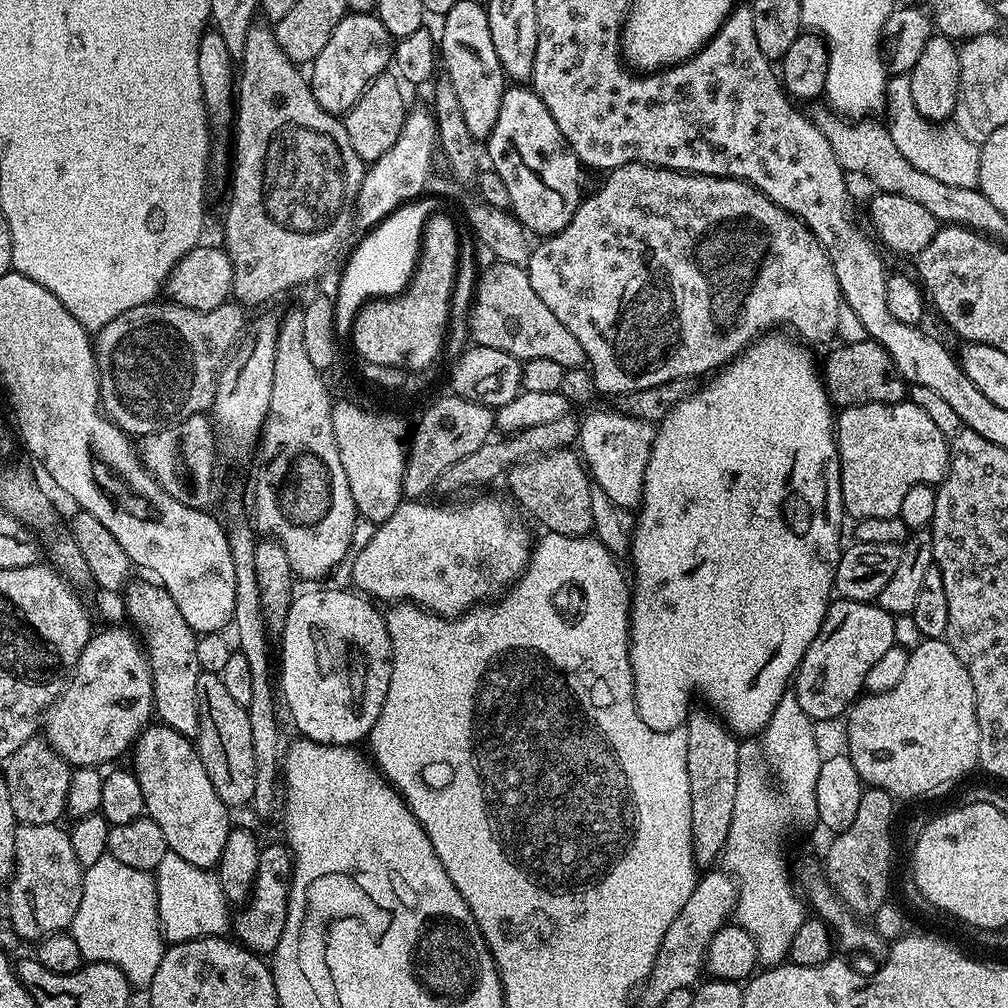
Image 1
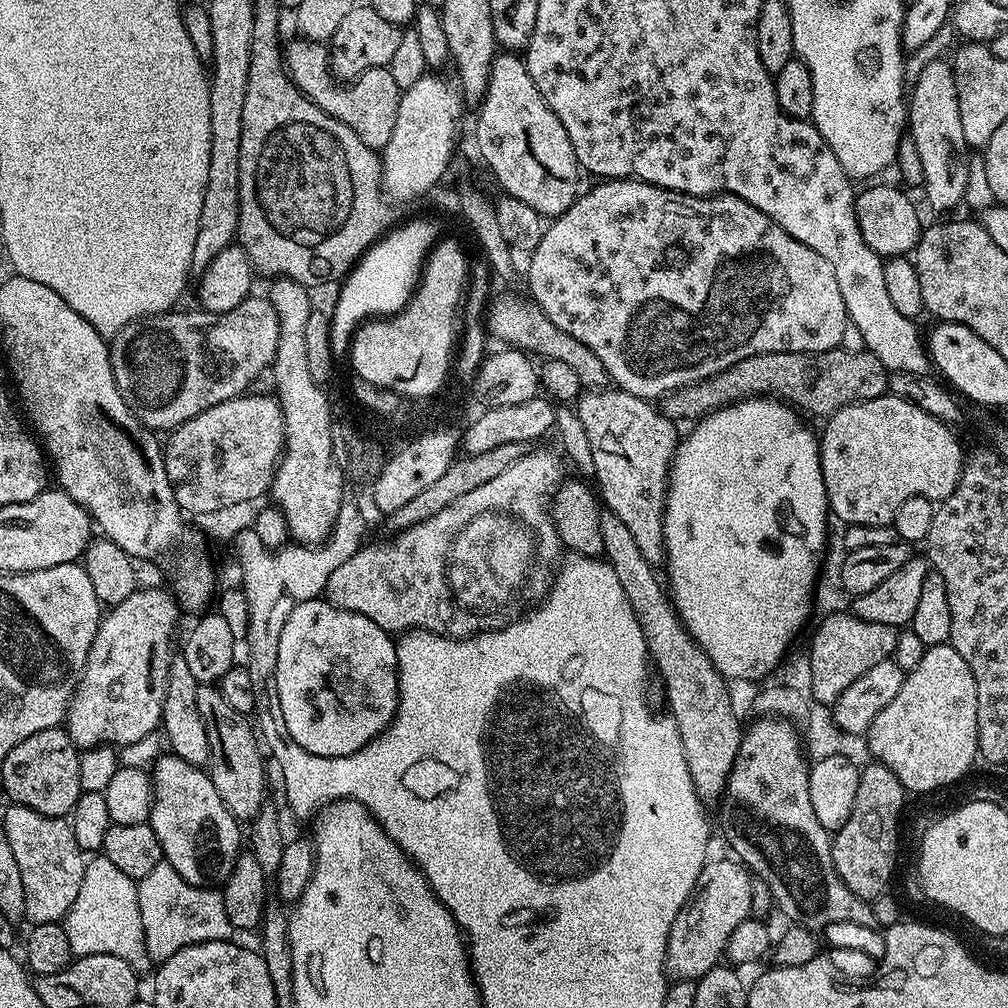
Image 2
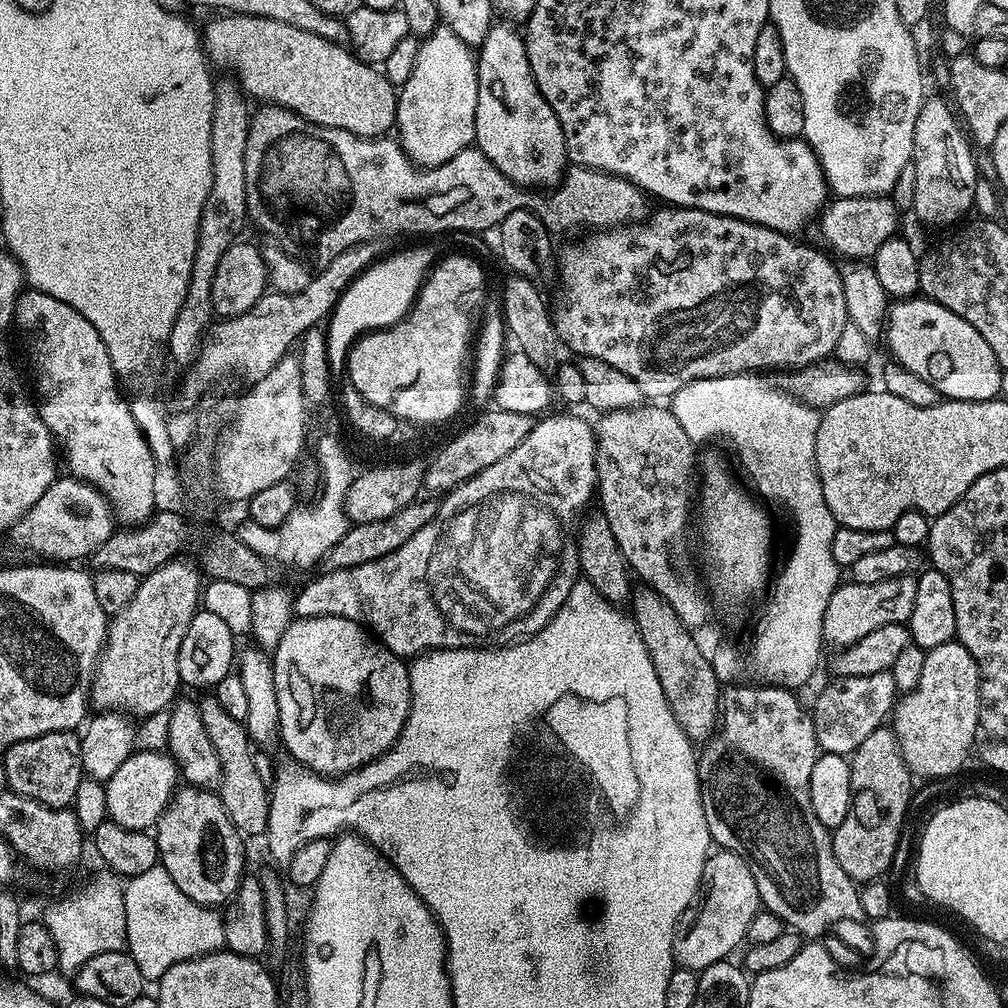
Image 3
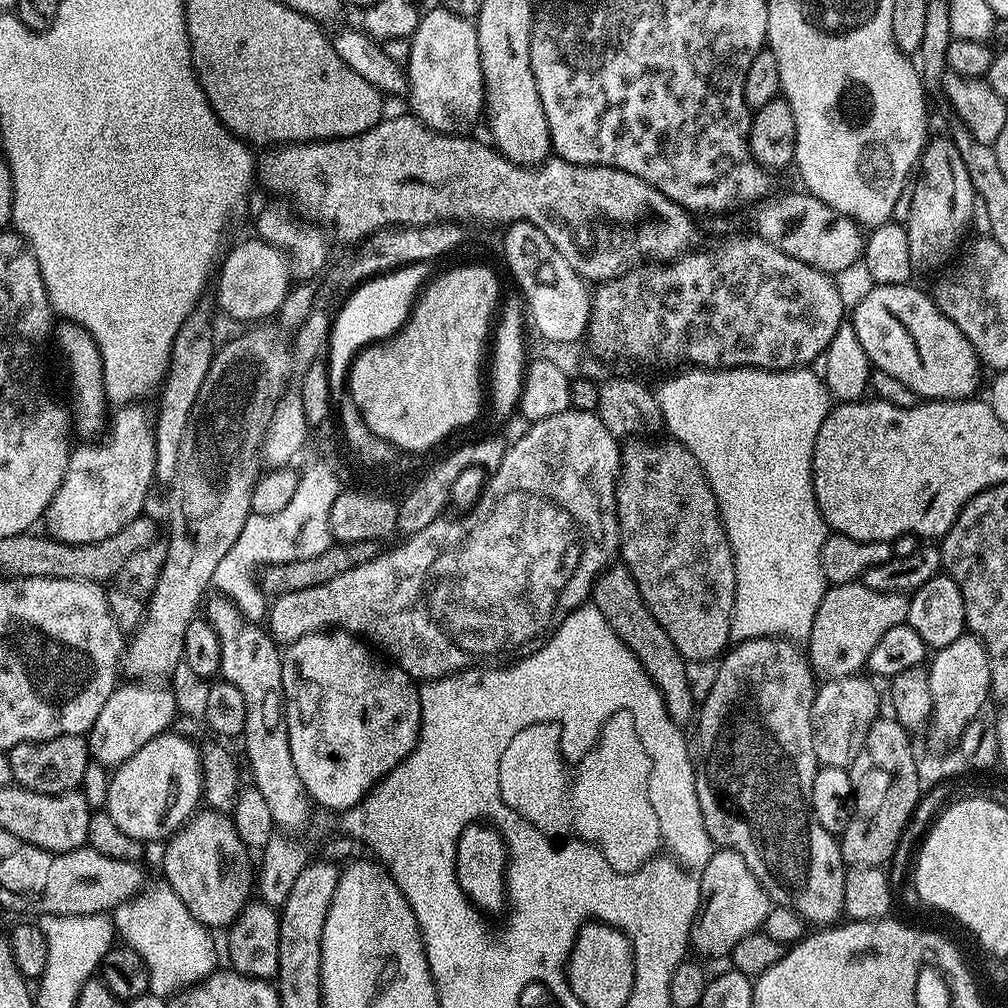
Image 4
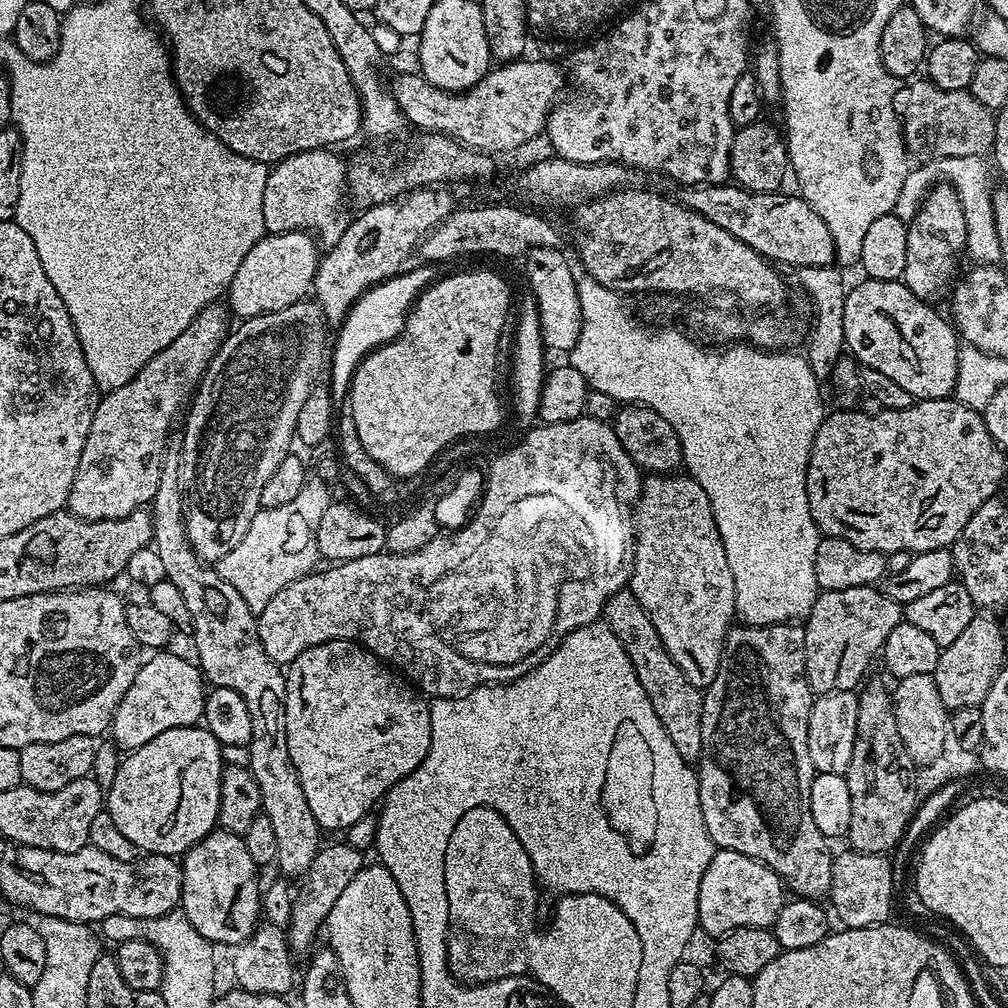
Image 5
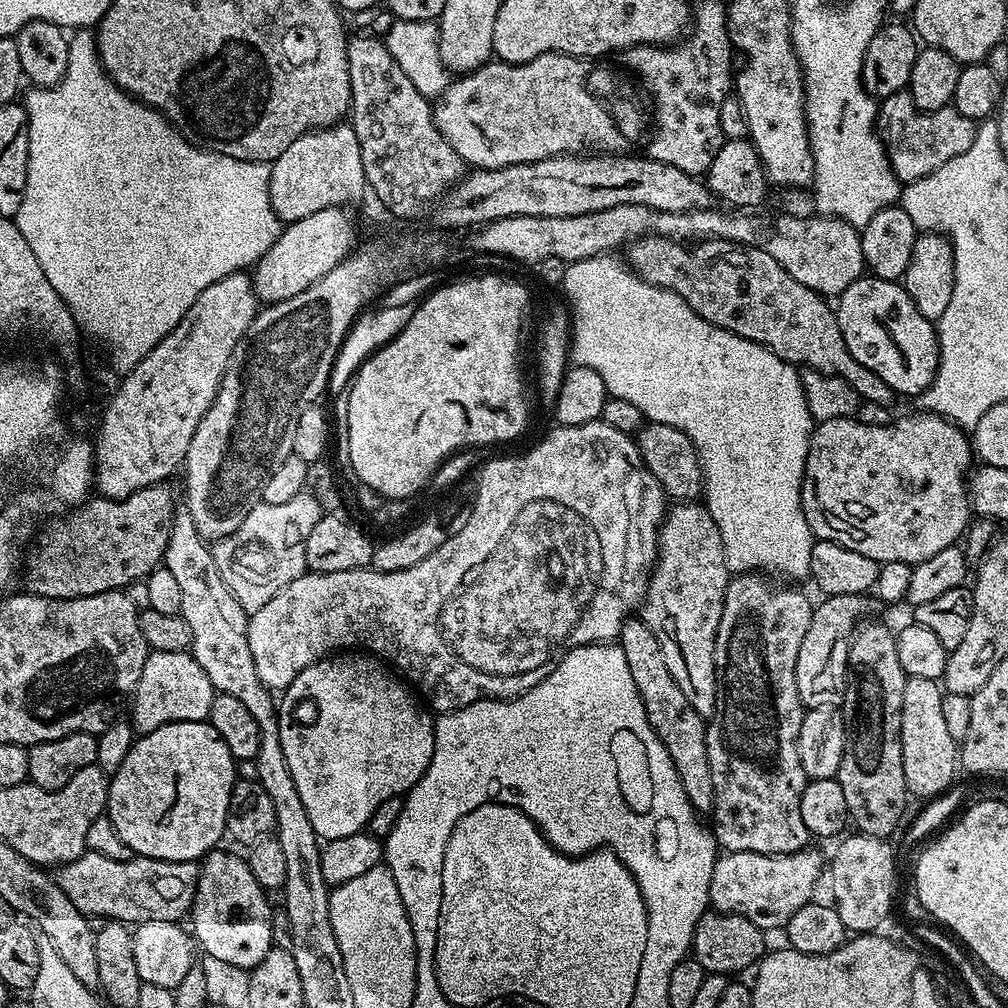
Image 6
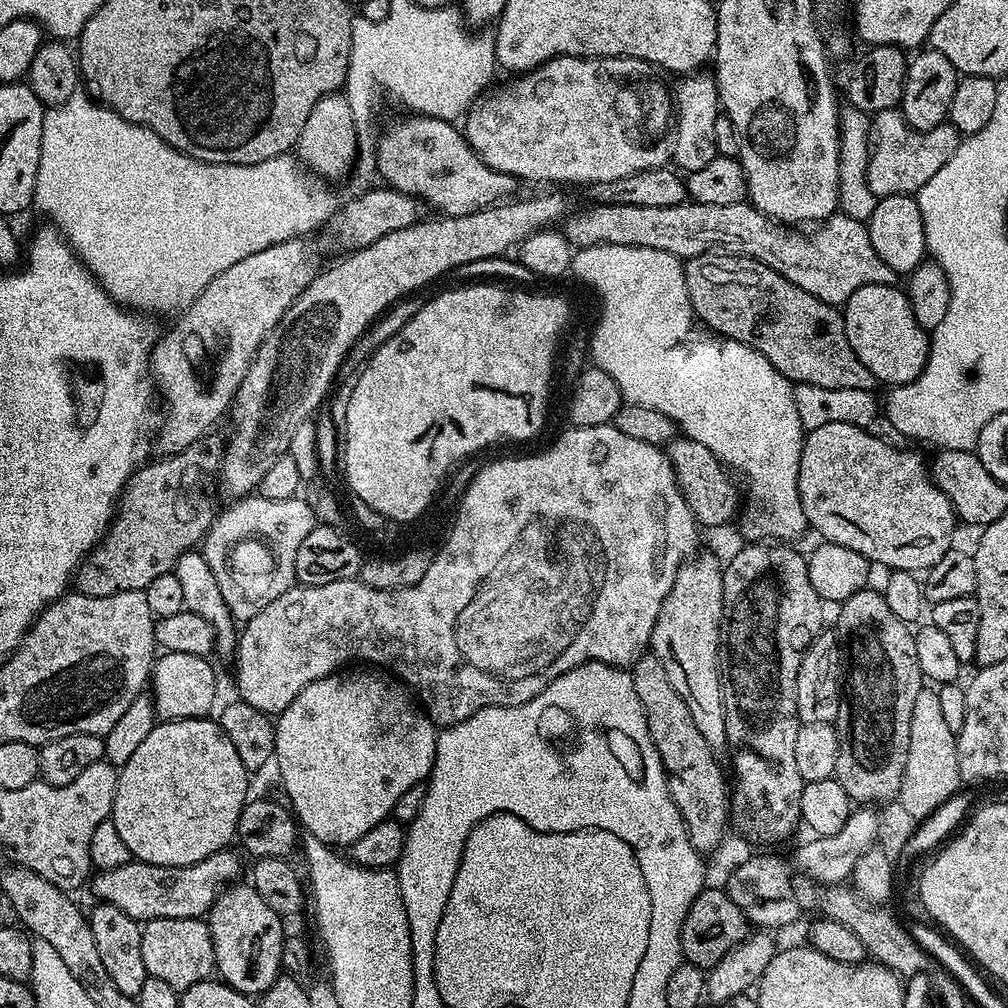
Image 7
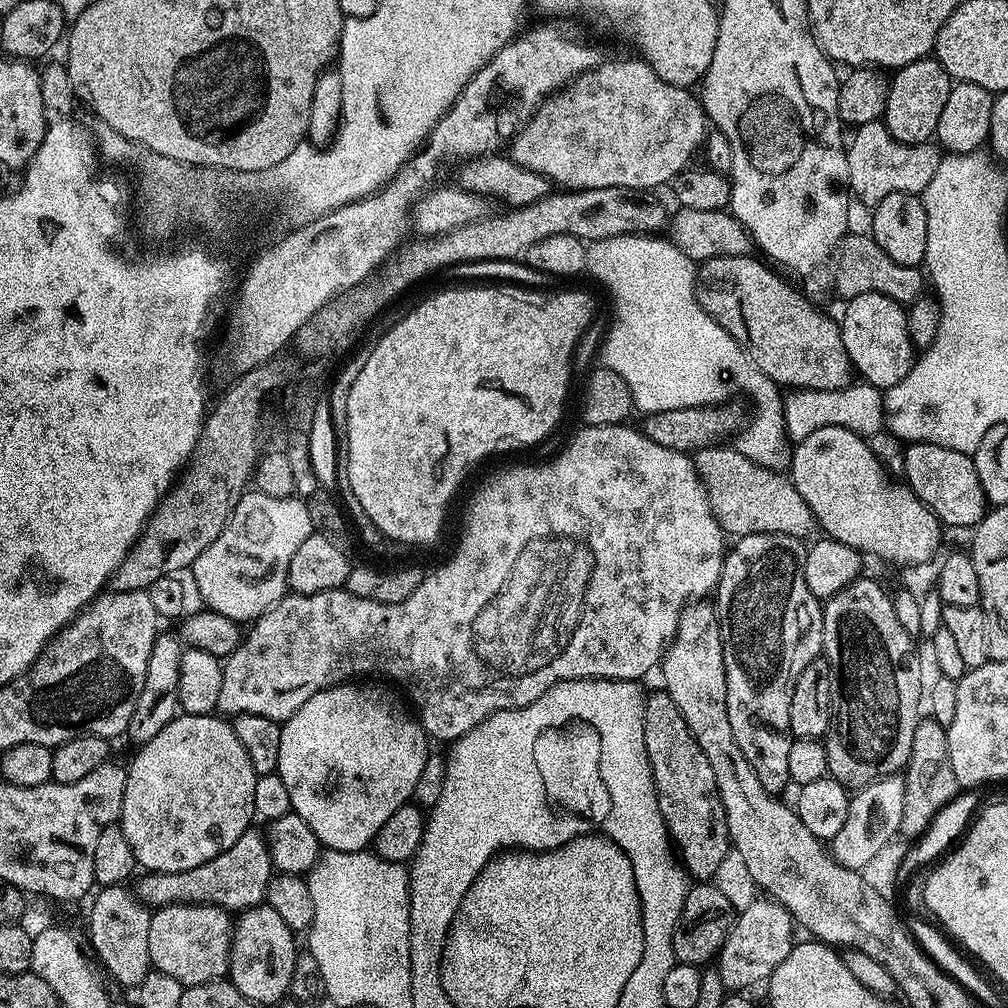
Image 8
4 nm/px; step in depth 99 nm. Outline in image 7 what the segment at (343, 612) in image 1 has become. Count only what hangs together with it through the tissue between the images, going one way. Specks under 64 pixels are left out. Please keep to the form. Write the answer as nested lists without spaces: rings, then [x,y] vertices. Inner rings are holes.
[[[337,670],[326,678],[318,678],[318,682],[310,682],[274,720],[274,764],[280,767],[287,803],[299,827],[329,846],[350,846],[362,838],[366,830],[374,830],[374,826],[389,819],[398,798],[402,798],[410,786],[424,784],[432,775],[436,757],[437,725],[399,679],[380,670],[348,671],[352,670]]]

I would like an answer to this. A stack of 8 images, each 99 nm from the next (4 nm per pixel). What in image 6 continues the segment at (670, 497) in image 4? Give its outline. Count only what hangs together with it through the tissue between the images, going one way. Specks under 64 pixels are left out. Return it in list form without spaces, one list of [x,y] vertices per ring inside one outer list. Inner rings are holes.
[[[676,502],[667,509],[654,548],[642,619],[658,638],[666,670],[674,674],[674,682],[690,706],[708,718],[716,708],[716,635],[730,579],[722,534],[718,534],[718,526],[703,503]]]

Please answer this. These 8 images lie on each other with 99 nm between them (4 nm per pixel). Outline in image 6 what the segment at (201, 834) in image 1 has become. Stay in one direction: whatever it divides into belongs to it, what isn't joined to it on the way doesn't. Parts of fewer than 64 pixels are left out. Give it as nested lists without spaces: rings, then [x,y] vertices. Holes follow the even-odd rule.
[[[220,851],[209,852],[207,856],[203,857],[200,864],[200,878],[190,913],[190,921],[192,920],[190,932],[199,951],[201,948],[204,956],[213,956],[219,961],[230,962],[233,966],[250,970],[254,966],[258,966],[258,962],[262,962],[262,958],[266,958],[266,954],[274,946],[272,943],[274,908],[273,905],[268,905],[269,893],[265,892],[258,882],[258,878],[254,878],[254,874],[250,874],[247,859],[243,855],[235,856],[232,852]]]

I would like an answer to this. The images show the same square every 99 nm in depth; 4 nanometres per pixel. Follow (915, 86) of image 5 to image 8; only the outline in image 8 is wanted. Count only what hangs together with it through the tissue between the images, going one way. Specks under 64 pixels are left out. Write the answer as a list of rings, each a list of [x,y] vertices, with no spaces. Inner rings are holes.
[[[880,120],[866,122],[855,129],[847,141],[848,150],[848,187],[851,195],[856,196],[867,206],[876,205],[886,194],[895,192],[923,193],[938,170],[942,155],[935,143],[903,144],[895,140],[888,127]]]

